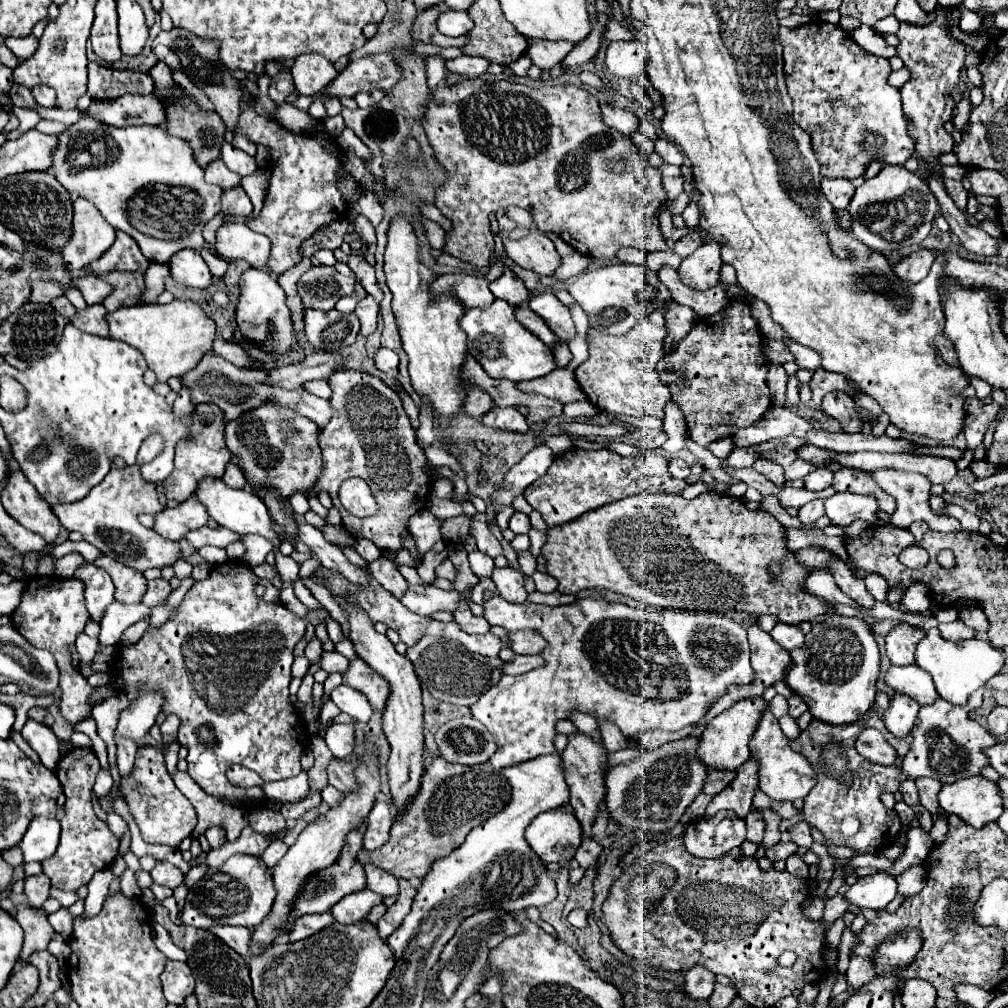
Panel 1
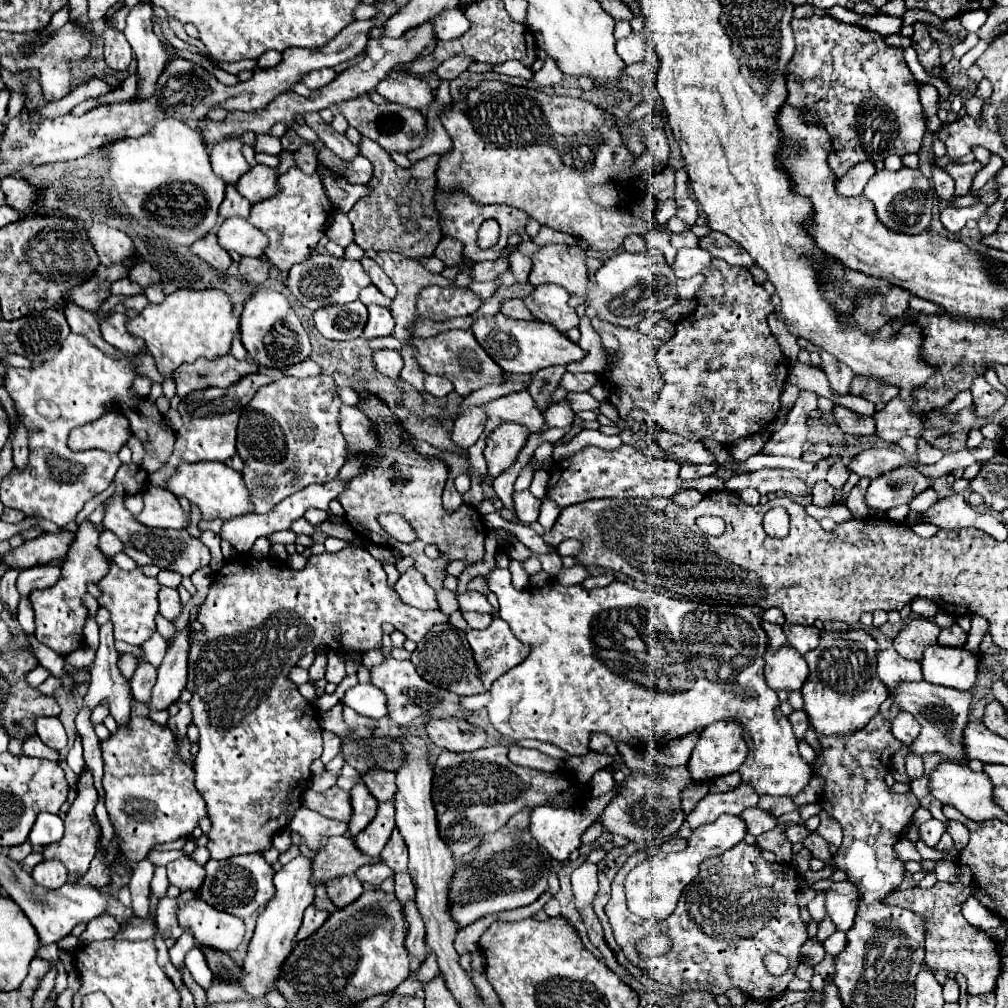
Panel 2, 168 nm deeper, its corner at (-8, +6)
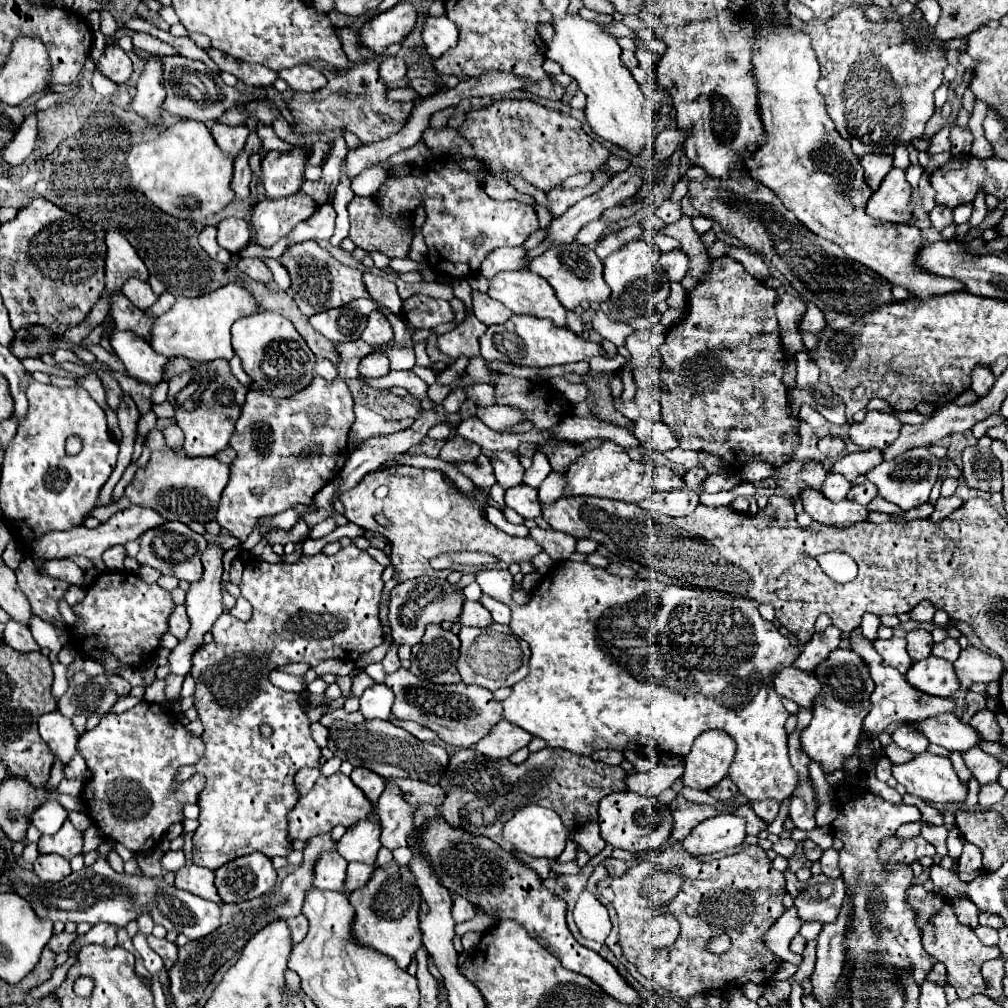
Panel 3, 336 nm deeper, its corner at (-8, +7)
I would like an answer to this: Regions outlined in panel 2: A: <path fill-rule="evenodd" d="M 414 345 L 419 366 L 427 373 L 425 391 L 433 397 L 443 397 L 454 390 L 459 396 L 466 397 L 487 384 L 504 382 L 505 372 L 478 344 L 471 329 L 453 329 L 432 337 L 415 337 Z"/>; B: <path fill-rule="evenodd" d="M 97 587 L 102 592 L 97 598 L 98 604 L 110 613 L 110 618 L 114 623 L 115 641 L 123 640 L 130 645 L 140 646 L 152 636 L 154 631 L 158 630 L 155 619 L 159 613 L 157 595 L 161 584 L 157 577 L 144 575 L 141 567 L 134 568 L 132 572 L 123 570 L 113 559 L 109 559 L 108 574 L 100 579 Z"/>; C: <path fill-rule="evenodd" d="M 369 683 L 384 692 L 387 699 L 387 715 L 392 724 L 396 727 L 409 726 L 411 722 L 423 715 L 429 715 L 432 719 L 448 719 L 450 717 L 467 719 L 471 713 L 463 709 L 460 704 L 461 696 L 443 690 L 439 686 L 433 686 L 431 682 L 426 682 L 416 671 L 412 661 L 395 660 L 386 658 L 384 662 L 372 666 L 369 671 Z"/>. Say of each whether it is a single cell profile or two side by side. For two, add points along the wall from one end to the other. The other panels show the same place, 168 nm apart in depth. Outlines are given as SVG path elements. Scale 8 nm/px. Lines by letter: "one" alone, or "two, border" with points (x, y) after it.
A: two, border (427, 375), (435, 374), (445, 377), (455, 389)
B: one
C: one

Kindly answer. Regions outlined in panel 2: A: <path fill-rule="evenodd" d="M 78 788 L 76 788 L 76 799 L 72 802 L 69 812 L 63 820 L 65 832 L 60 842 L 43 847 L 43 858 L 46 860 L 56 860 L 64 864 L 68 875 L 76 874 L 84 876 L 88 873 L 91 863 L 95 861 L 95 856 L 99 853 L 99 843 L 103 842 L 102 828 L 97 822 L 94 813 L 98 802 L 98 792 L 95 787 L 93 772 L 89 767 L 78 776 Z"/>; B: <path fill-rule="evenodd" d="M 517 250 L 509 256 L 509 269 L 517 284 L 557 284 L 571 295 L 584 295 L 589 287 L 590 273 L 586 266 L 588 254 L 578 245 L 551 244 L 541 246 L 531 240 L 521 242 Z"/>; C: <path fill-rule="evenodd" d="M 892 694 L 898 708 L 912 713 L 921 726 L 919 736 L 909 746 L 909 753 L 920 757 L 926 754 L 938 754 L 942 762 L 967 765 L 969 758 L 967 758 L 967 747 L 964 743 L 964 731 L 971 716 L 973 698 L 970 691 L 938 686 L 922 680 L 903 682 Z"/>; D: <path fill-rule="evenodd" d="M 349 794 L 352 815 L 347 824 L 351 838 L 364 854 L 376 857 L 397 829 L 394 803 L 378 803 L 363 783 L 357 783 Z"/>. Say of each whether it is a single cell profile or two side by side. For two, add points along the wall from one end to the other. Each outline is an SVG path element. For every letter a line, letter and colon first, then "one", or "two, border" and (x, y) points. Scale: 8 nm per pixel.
A: one
B: two, border (541, 246), (530, 256), (531, 264), (527, 277), (529, 281)
C: one
D: two, border (379, 803), (373, 818), (355, 838)

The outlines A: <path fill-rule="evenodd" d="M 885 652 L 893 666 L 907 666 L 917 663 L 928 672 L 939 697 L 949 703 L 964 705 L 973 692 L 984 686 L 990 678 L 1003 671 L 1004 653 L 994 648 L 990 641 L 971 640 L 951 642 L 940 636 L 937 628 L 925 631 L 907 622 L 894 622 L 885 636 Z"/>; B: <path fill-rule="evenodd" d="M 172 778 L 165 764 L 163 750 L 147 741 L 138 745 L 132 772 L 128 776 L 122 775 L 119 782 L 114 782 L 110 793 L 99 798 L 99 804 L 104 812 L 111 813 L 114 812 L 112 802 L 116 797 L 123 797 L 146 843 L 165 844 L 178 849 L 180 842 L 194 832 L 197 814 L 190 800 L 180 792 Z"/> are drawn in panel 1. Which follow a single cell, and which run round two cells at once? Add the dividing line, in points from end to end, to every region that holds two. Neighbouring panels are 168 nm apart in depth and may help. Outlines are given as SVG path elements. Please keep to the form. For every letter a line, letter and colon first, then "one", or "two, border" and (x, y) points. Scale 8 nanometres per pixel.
A: two, border (927, 631), (916, 646), (916, 662)
B: one

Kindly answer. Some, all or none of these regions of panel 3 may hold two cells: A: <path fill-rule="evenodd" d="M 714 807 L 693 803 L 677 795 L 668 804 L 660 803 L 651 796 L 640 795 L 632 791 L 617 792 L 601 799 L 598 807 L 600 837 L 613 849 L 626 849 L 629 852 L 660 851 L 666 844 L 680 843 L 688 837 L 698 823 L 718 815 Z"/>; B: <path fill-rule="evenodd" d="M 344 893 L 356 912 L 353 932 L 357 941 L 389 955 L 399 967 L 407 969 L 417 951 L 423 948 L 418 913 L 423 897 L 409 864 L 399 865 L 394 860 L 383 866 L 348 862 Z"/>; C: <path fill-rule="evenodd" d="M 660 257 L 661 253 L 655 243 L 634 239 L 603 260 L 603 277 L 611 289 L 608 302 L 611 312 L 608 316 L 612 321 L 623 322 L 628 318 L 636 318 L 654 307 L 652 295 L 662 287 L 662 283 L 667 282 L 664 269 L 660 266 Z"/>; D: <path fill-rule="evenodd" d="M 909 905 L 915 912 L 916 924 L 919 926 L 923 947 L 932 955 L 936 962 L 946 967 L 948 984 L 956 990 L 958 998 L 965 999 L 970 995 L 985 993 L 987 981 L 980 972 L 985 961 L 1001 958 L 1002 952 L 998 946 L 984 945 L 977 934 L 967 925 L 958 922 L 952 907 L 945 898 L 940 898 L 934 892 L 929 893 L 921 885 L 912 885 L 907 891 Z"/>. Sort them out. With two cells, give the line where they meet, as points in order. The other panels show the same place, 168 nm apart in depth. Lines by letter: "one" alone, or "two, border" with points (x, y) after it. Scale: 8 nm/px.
A: two, border (668, 804), (668, 812), (671, 815), (672, 821), (668, 842)
B: two, border (375, 866), (367, 882), (361, 888), (348, 895)
C: one
D: one

